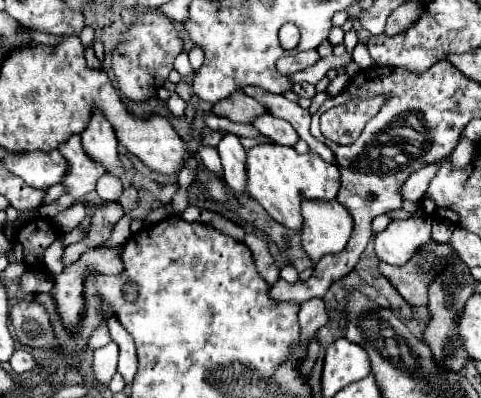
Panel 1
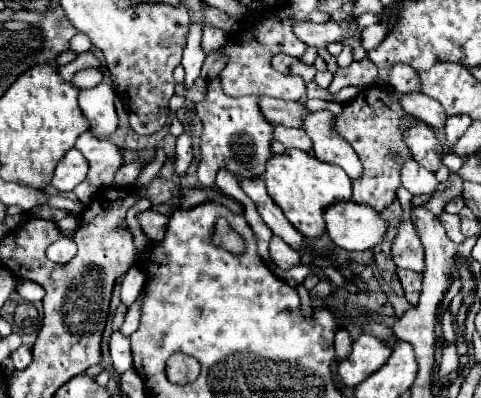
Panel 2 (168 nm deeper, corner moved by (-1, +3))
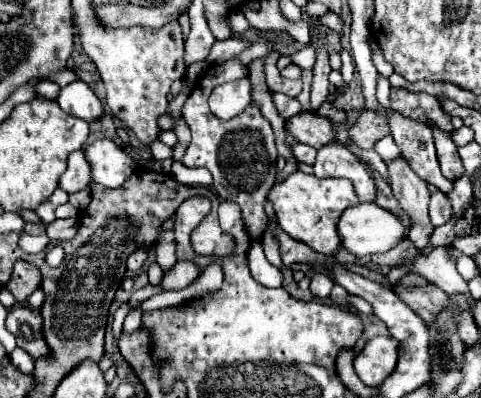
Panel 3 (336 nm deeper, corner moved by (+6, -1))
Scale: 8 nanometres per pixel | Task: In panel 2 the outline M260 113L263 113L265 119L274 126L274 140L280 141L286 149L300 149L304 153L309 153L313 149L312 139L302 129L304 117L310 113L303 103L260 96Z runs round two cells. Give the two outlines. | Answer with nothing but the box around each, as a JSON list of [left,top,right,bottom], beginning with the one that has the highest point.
[[260,96,310,128],[274,125,313,153]]

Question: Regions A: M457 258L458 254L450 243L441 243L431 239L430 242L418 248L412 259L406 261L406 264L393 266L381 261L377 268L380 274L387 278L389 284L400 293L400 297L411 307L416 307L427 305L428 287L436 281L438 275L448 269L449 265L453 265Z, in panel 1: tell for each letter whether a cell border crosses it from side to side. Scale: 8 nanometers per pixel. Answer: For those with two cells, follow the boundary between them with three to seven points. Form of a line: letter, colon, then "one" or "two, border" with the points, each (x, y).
A: one

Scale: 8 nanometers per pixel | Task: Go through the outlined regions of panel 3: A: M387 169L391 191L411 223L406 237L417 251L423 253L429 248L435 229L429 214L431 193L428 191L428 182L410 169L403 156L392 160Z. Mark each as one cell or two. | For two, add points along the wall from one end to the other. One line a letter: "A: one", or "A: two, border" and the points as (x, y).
A: one

